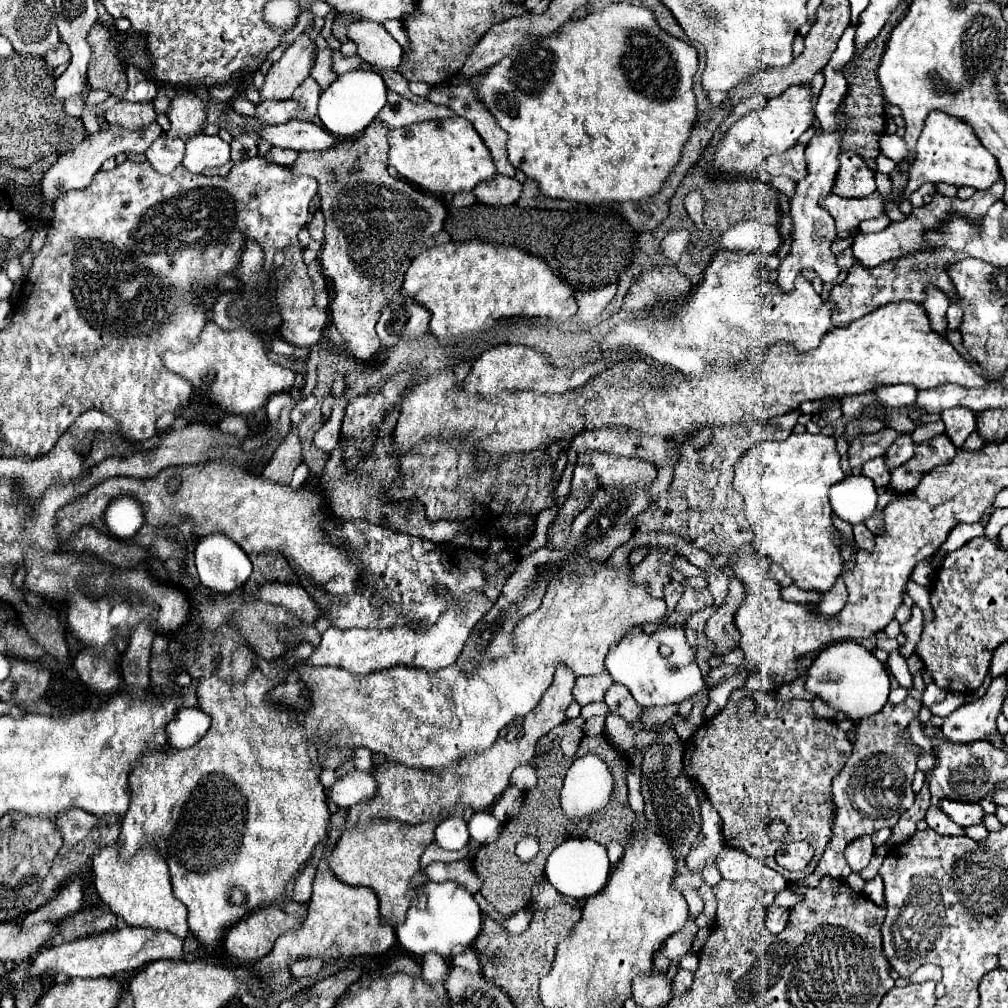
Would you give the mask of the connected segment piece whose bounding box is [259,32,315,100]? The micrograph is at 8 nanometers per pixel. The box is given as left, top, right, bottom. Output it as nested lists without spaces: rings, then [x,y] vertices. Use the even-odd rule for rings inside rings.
[[[301,34],[295,44],[291,44],[279,62],[271,66],[265,76],[265,84],[259,90],[261,100],[289,100],[293,90],[309,76],[313,64],[315,46],[309,34]]]

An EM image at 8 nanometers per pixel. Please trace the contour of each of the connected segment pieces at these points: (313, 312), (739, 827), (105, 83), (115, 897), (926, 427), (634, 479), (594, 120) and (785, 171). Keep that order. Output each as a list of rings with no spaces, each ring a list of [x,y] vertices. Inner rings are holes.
[[[289,246],[283,250],[283,254],[285,254],[285,262],[283,262],[283,266],[279,266],[275,270],[275,282],[277,282],[275,296],[277,296],[277,304],[283,312],[283,324],[279,328],[279,334],[295,346],[309,348],[319,342],[323,328],[327,324],[327,312],[317,310],[313,304],[315,290],[313,290],[313,282],[307,274],[307,266],[303,262],[303,250],[299,246]]]
[[[745,688],[733,690],[727,706],[709,722],[703,722],[693,738],[685,742],[685,772],[705,788],[707,798],[719,812],[723,838],[721,848],[719,844],[705,842],[704,834],[701,845],[689,852],[687,867],[704,869],[708,860],[717,857],[727,844],[781,872],[789,882],[809,876],[815,870],[827,840],[831,840],[833,816],[827,812],[831,776],[843,768],[851,756],[851,748],[849,736],[839,730],[833,720],[815,718],[811,702],[807,700],[779,704],[767,692],[751,692]],[[747,696],[755,700],[755,710],[749,716],[739,716],[737,710]],[[773,818],[789,824],[785,842],[803,840],[815,848],[813,860],[801,872],[789,872],[775,862],[775,852],[783,842],[771,842],[765,836],[765,826]]]
[[[97,22],[91,28],[87,40],[93,50],[93,60],[89,62],[89,72],[87,72],[91,88],[109,90],[113,96],[123,98],[127,90],[127,76],[119,60],[119,46],[113,40],[113,34],[105,24]]]
[[[119,842],[103,846],[95,856],[93,856],[93,876],[95,876],[95,890],[99,898],[119,916],[123,918],[129,926],[145,926],[145,928],[155,928],[155,930],[167,930],[179,938],[185,938],[187,934],[187,908],[173,896],[171,892],[171,880],[169,880],[169,870],[161,854],[157,852],[155,846],[149,846],[149,850],[137,852],[131,860],[123,860],[119,856]]]
[[[937,420],[937,422],[929,422],[929,424],[917,424],[911,436],[917,444],[921,444],[921,442],[927,442],[929,438],[933,438],[937,434],[943,434],[943,432],[945,432],[945,424],[941,420]]]
[[[583,452],[579,454],[577,462],[591,466],[597,472],[601,486],[615,488],[623,488],[629,484],[649,486],[657,476],[657,470],[651,462],[639,458],[621,458],[611,452]]]
[[[619,2],[615,6],[605,6],[603,10],[597,10],[593,14],[587,14],[583,18],[573,18],[561,26],[559,32],[545,36],[545,38],[529,38],[523,44],[523,50],[515,48],[509,56],[493,64],[485,78],[481,80],[481,86],[477,90],[477,98],[485,104],[485,108],[493,114],[499,128],[503,128],[509,136],[507,140],[507,154],[509,162],[521,170],[527,178],[537,180],[539,190],[547,198],[561,198],[561,200],[573,200],[583,204],[599,204],[599,202],[631,202],[641,200],[645,196],[651,196],[659,192],[663,186],[665,176],[669,170],[677,164],[681,156],[681,148],[689,138],[689,132],[693,128],[693,122],[697,120],[697,108],[695,108],[695,94],[693,94],[693,76],[697,72],[697,50],[683,40],[677,40],[675,36],[667,34],[659,24],[651,8],[635,6],[627,2]]]
[[[795,144],[785,154],[767,158],[765,170],[773,176],[787,176],[791,180],[801,180],[807,174],[807,162],[805,162],[805,144]]]

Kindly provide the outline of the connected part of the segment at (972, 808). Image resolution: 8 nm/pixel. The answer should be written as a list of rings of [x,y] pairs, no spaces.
[[[939,800],[941,810],[959,826],[973,826],[973,824],[981,824],[985,812],[981,810],[979,804],[971,804],[971,802],[959,802],[959,800]]]

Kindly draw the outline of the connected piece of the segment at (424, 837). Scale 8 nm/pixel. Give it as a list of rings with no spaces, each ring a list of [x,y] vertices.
[[[377,818],[371,826],[347,828],[331,852],[329,868],[335,878],[349,886],[367,886],[379,898],[379,914],[383,924],[399,924],[417,894],[411,888],[411,878],[421,870],[419,858],[423,850],[435,840],[435,828],[439,820],[431,818],[423,824],[403,824],[397,820]]]

